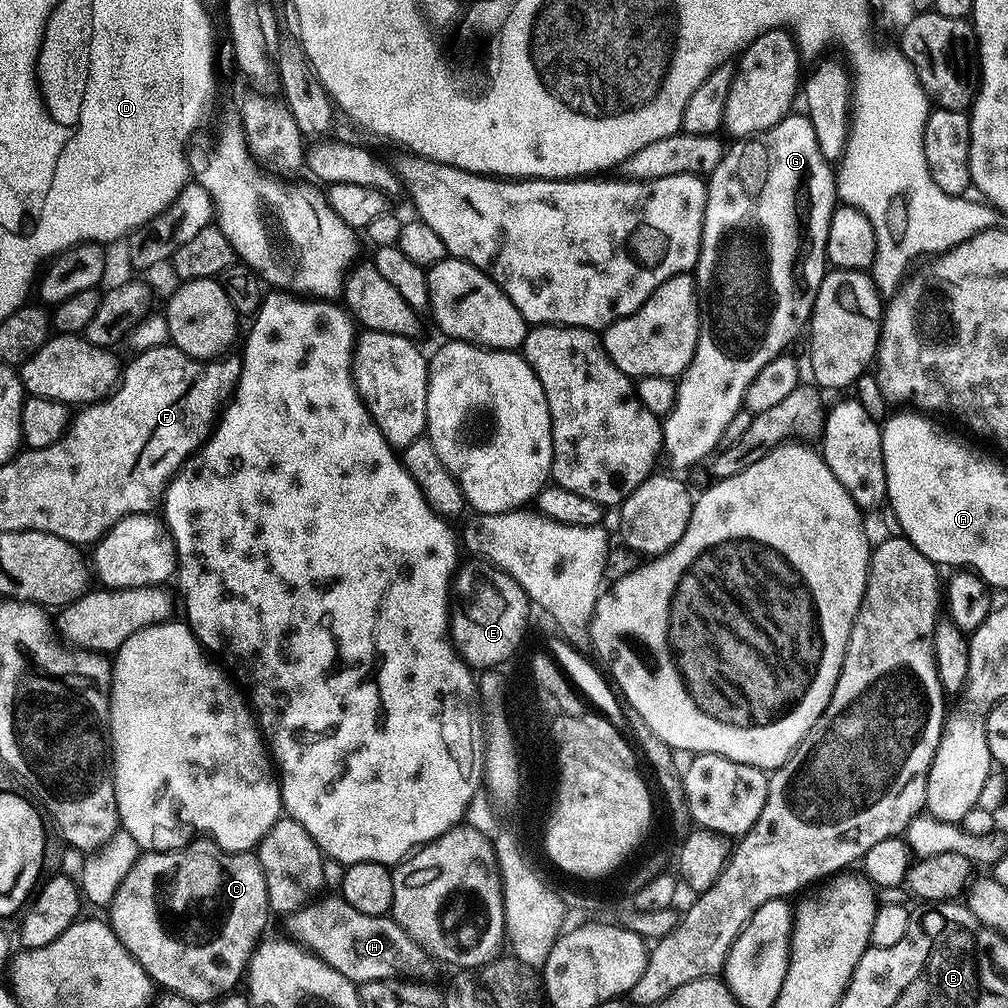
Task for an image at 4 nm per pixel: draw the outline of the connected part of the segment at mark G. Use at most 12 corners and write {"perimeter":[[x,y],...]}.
{"perimeter":[[813,121],[706,180],[716,305],[663,451],[707,461],[812,319],[836,174]]}

